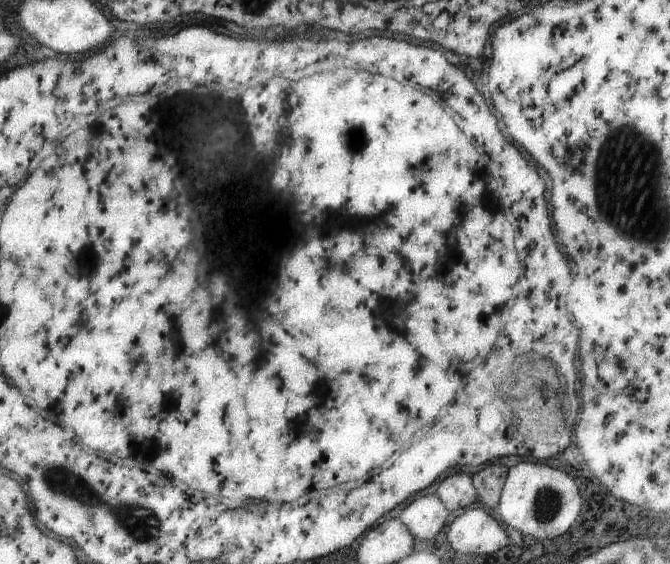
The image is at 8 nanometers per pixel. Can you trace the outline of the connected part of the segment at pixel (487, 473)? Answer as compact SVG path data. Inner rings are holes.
M490 464L484 470L473 474L473 482L478 488L478 496L481 497L480 503L483 506L497 508L508 476L509 470L506 470L506 466L498 466L498 464Z

